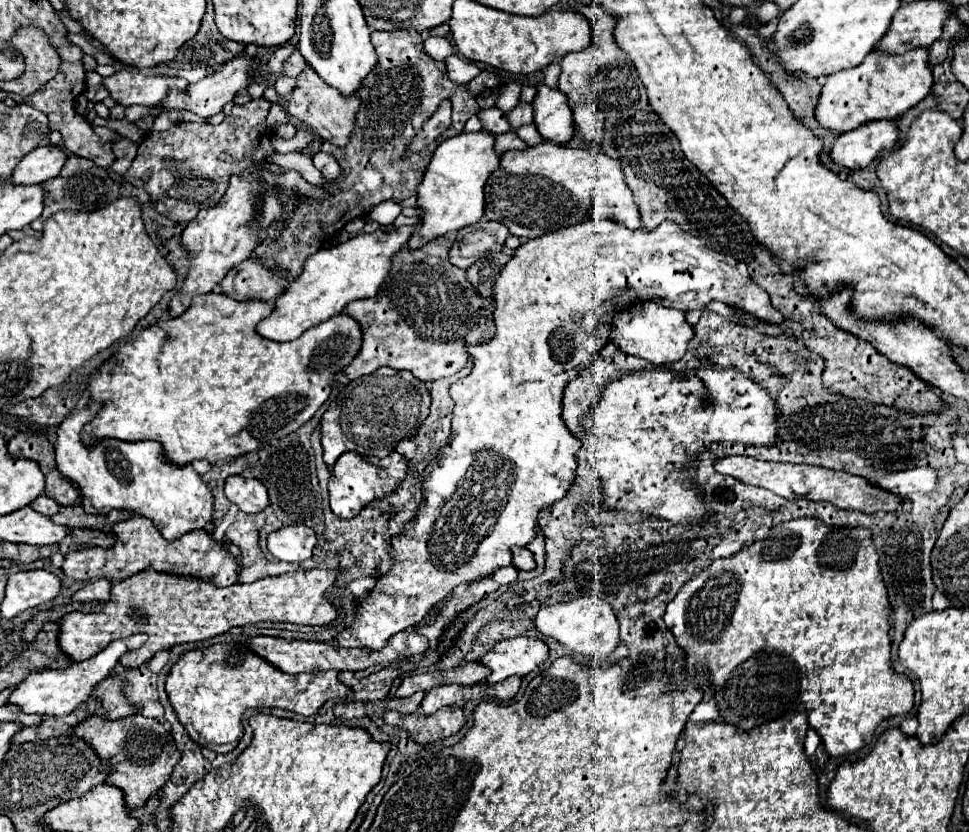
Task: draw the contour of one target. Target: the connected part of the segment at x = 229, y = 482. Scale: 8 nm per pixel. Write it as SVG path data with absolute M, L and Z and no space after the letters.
M232 475L226 479L224 493L244 513L260 513L268 507L268 491L258 479Z

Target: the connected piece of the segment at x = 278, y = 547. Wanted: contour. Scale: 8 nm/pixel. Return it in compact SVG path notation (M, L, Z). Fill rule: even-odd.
M288 525L268 535L268 551L278 561L302 563L312 557L316 547L316 531L306 525Z

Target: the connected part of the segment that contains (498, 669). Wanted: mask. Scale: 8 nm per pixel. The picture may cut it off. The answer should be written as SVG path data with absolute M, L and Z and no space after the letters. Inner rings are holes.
M512 637L496 643L496 647L482 657L482 665L492 671L488 683L496 685L512 675L526 677L528 673L538 671L546 659L548 647L542 639Z

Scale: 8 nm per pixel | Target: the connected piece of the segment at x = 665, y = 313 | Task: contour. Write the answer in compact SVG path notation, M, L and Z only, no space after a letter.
M646 303L642 307L642 311L626 311L620 313L620 317L614 319L614 329L612 329L612 337L610 341L614 341L618 345L618 349L622 349L624 353L642 357L654 365L670 365L678 359L684 357L688 341L692 339L694 331L692 325L686 321L686 313L680 309L670 309L670 307L662 307L656 303Z

